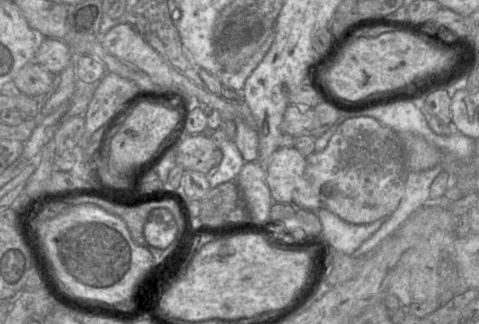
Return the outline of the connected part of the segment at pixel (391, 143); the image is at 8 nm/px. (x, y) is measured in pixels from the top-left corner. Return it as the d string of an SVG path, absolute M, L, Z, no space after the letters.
M359 116L346 119L331 136L324 150L306 157L305 175L310 184L310 195L305 197L296 191L292 205L310 211L325 208L345 222L368 224L388 218L396 210L403 197L407 168L398 134L372 117Z

